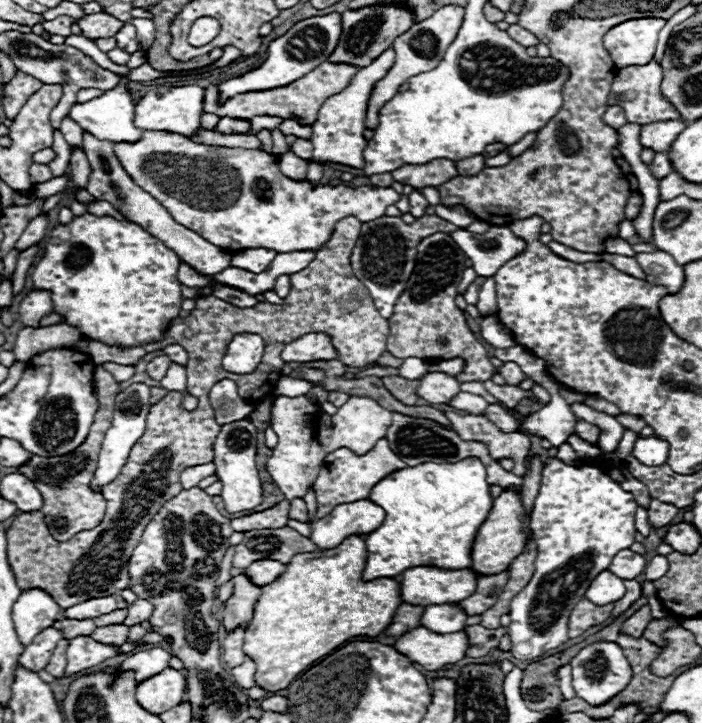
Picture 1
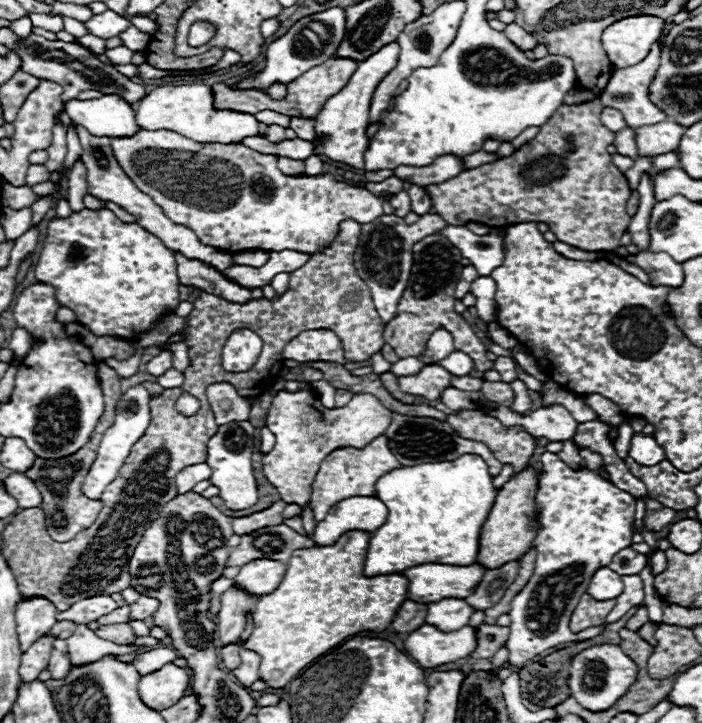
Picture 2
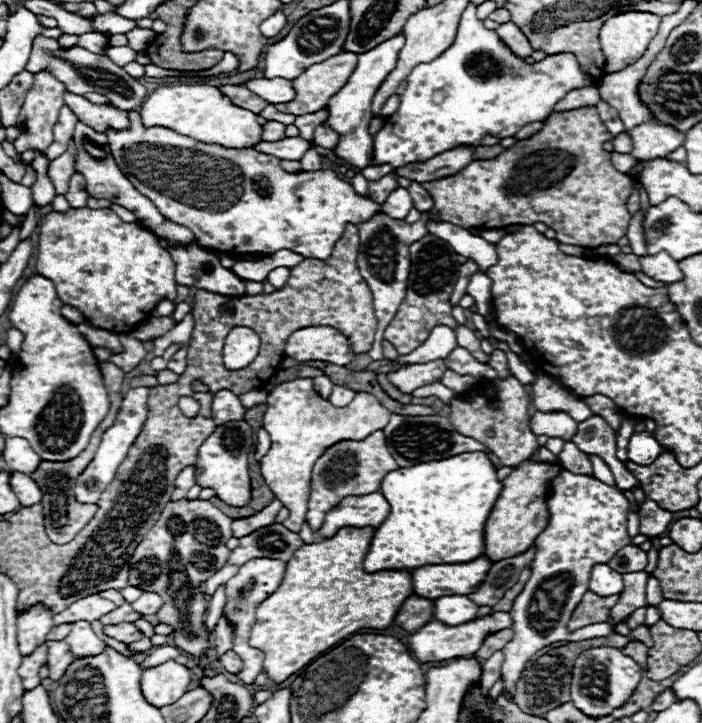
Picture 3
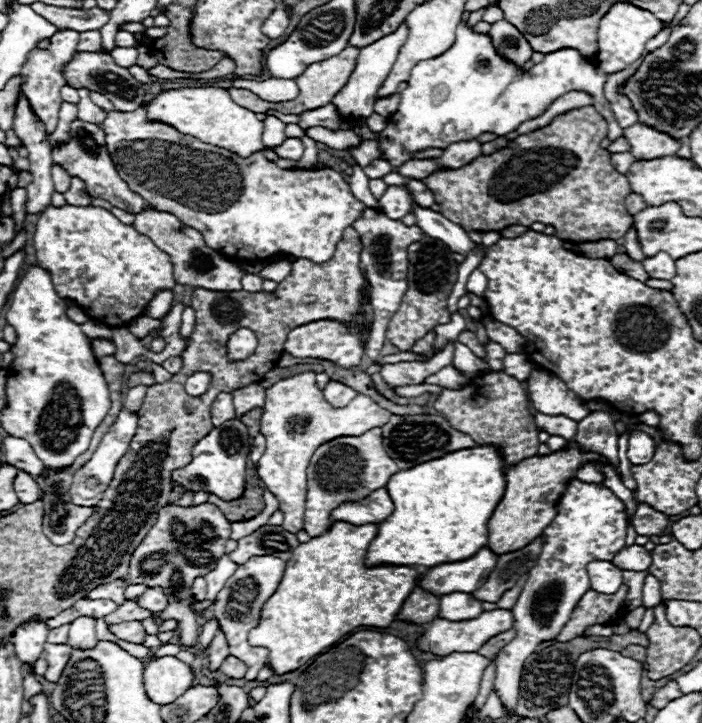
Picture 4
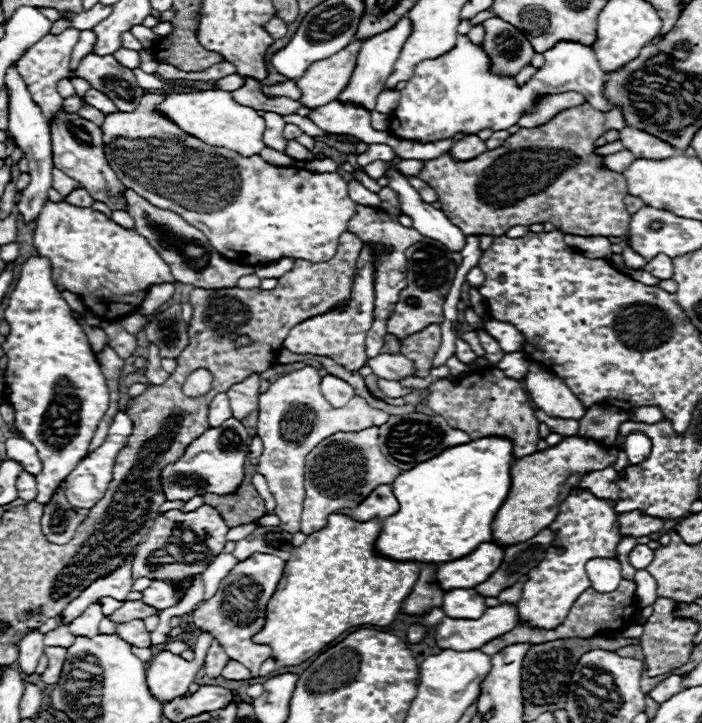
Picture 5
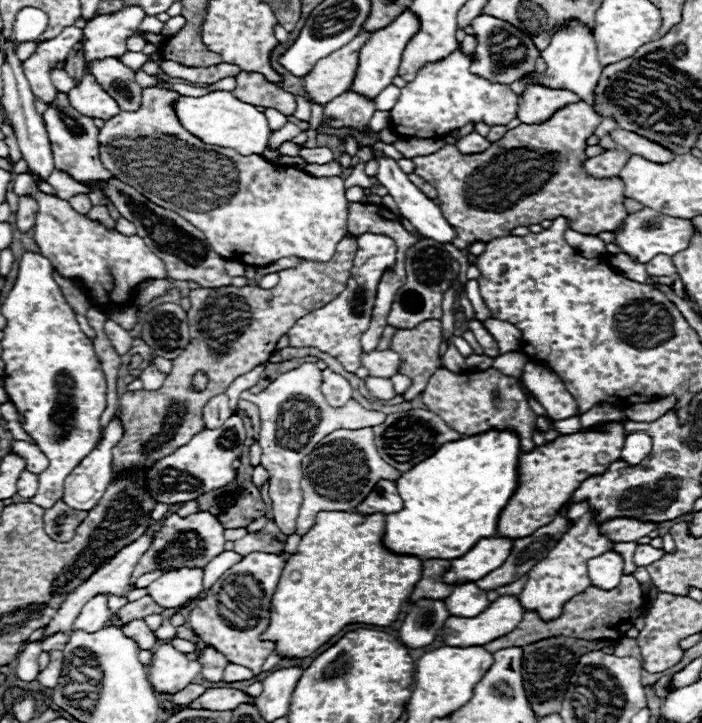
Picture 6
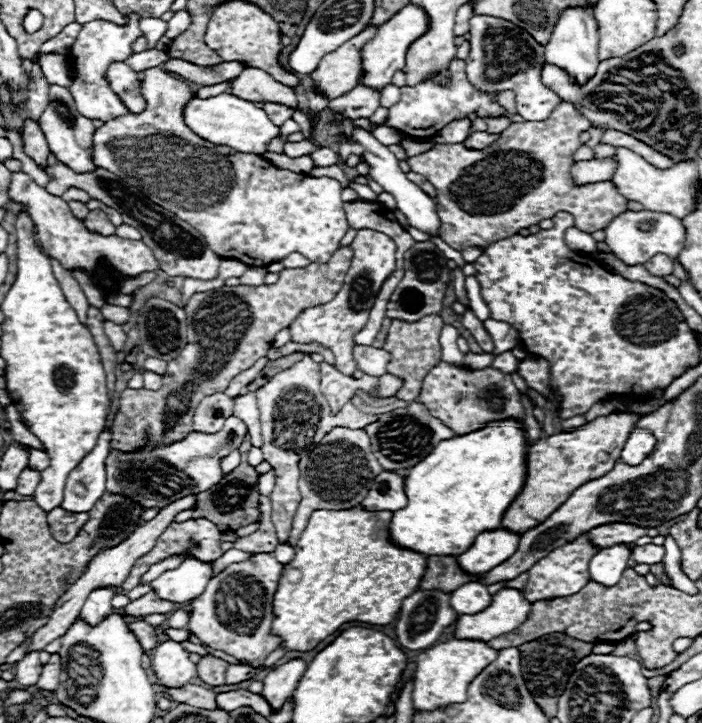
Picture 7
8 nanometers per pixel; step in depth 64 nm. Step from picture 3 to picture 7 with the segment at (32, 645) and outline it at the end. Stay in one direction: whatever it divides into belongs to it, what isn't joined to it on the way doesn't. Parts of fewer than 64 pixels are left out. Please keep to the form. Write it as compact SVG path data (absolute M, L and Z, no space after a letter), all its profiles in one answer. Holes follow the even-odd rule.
M30 652L20 662L16 662L14 672L16 672L16 680L22 686L36 686L38 678L40 678L40 672L42 672L42 664L38 660L38 652Z

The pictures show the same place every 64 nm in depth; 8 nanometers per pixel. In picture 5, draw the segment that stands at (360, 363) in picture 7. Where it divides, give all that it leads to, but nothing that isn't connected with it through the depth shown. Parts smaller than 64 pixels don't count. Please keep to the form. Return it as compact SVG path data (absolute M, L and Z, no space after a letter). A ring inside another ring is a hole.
M378 354L368 358L366 366L372 368L372 374L384 380L400 380L404 376L414 376L414 366L402 354Z

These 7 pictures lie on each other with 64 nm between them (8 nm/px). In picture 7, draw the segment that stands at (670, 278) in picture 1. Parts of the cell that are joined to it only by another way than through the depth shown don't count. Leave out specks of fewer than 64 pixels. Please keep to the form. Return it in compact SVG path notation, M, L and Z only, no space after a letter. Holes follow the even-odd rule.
M654 256L652 260L648 260L644 264L644 268L654 276L668 276L668 274L672 274L674 264L672 264L672 260L668 260L668 256Z

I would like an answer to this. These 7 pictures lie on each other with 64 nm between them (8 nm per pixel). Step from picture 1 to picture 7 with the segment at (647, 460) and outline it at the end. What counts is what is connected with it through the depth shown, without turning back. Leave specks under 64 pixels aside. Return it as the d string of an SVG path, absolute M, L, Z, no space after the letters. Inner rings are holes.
M634 428L624 444L620 460L626 464L640 464L640 460L648 458L648 454L654 450L654 444L656 444L656 438L652 436L650 430Z

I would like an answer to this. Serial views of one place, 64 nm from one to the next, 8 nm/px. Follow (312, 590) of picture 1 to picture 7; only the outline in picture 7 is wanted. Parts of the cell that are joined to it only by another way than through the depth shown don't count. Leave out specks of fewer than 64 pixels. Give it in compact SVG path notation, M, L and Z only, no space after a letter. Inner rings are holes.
M362 506L348 510L316 510L312 512L298 544L296 556L284 566L274 596L272 632L282 638L288 650L312 650L320 640L336 632L344 622L358 620L368 624L390 624L396 620L404 596L418 590L426 568L426 556L408 548L400 548L390 540L390 522L394 512L368 512Z

